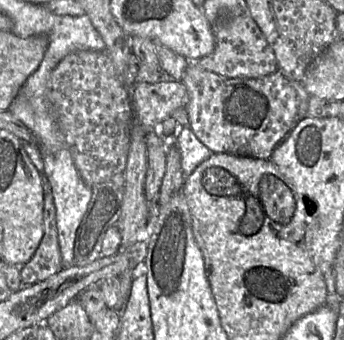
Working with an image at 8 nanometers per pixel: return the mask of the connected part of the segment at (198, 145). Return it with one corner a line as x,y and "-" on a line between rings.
189,126
180,127
175,136
167,139
167,142
172,142
178,149
185,177
189,176
198,165
213,154
197,139

